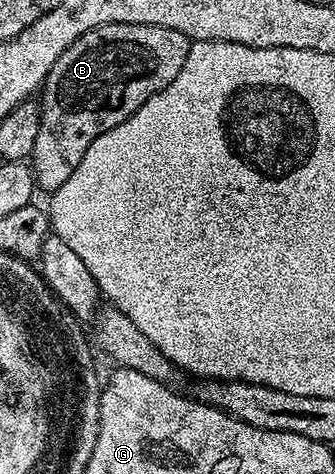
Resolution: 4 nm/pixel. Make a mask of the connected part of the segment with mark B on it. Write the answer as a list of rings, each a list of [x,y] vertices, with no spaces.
[[[103,24],[91,32],[83,32],[59,60],[51,68],[45,78],[45,85],[39,91],[41,119],[39,134],[35,136],[35,148],[31,155],[33,177],[37,179],[38,187],[43,191],[57,190],[70,178],[71,172],[79,168],[79,160],[83,160],[83,152],[91,148],[91,144],[99,136],[111,132],[123,120],[127,120],[151,96],[163,92],[175,76],[179,76],[179,68],[183,68],[183,60],[187,60],[187,52],[191,39],[183,32],[148,26],[147,24]]]

